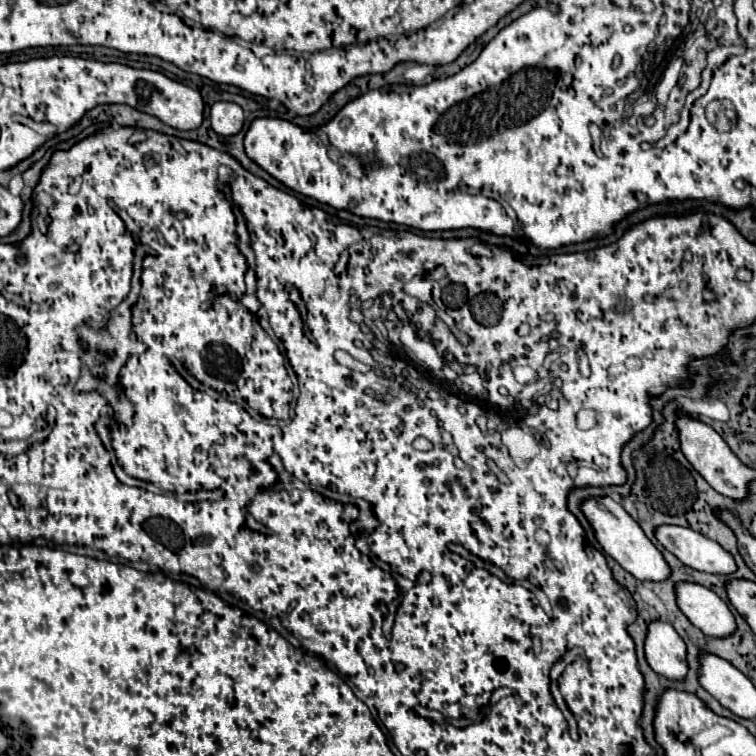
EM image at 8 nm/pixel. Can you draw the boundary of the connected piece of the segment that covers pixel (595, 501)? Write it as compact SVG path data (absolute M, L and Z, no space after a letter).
M609 496L587 498L581 504L581 512L585 514L587 522L591 524L593 534L595 534L597 542L601 544L601 548L605 550L605 554L611 556L627 572L631 572L639 582L645 582L645 580L659 582L659 580L665 580L671 574L671 568L663 560L661 552L651 544L651 540L643 534L639 524L623 510L623 506L619 502L615 502Z

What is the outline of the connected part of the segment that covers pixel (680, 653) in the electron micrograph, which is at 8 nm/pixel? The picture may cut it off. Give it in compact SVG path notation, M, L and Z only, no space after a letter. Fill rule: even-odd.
M659 618L649 622L645 636L645 658L657 674L681 680L687 674L685 652L685 642L667 620Z

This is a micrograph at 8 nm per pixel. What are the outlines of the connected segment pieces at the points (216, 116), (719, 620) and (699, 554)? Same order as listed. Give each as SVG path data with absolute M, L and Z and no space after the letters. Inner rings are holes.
M215 102L213 104L213 130L221 136L233 136L243 126L243 110L233 102Z
M677 582L675 596L679 610L707 636L729 636L735 630L735 618L727 604L709 588L695 582Z
M663 524L655 528L655 538L685 566L695 570L709 574L731 574L737 568L729 552L691 528Z

